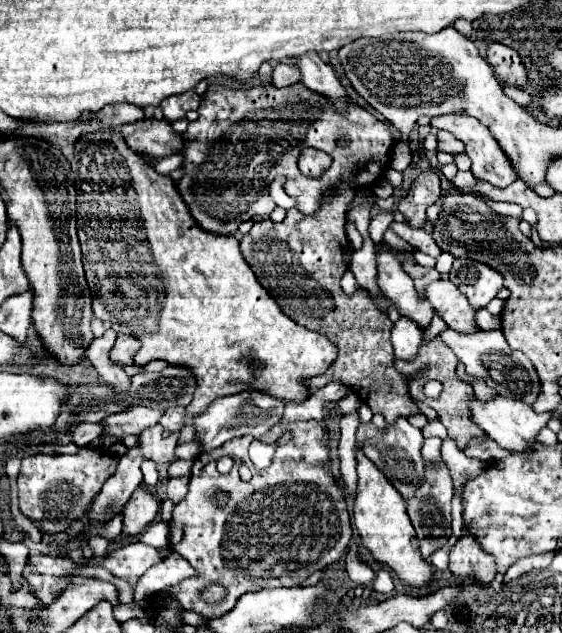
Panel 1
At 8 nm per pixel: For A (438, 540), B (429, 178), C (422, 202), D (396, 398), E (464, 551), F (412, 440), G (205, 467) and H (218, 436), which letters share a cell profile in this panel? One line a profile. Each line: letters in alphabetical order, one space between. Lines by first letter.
A
B C
D
E
F
G
H

